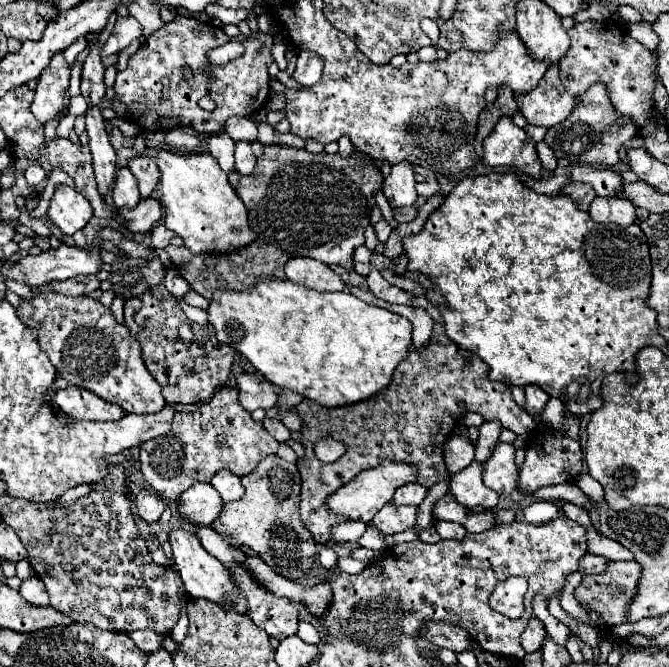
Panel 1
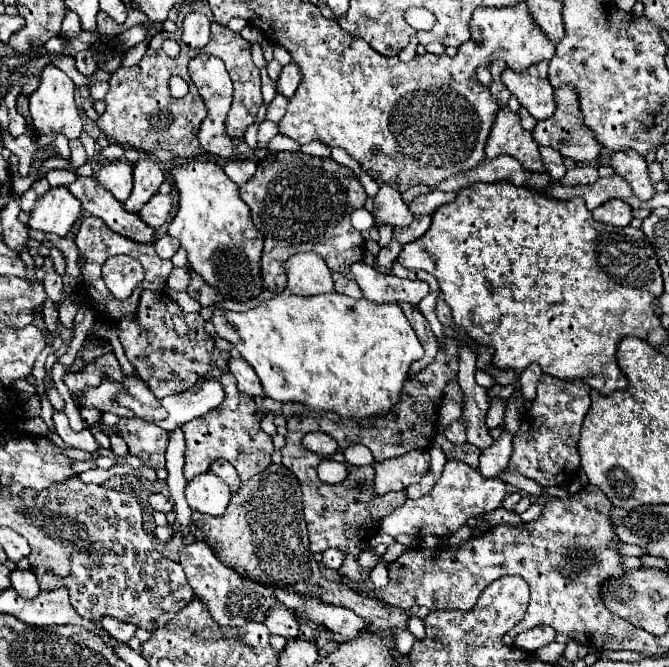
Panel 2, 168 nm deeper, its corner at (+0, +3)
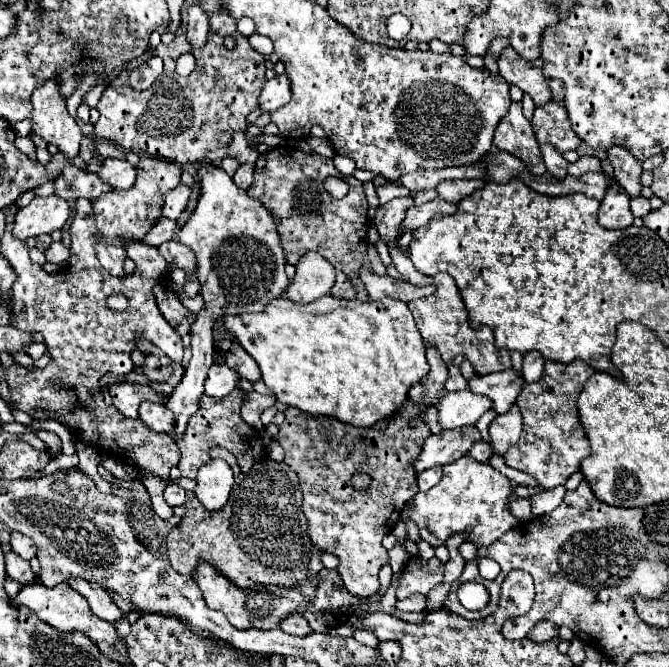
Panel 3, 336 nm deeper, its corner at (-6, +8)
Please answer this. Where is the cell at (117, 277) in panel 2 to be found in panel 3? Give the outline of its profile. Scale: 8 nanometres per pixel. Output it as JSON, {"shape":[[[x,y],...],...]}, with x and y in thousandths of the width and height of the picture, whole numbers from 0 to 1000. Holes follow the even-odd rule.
{"shape":[[[212,234],[209,246],[203,249],[203,273],[194,285],[164,285],[149,297],[138,300],[143,342],[149,348],[149,363],[143,366],[143,384],[149,396],[158,402],[161,411],[182,417],[185,414],[185,387],[188,387],[188,366],[209,363],[224,342],[242,327],[242,306],[248,291],[269,276],[272,252],[266,246],[254,246],[248,240],[236,240],[227,234]]]}

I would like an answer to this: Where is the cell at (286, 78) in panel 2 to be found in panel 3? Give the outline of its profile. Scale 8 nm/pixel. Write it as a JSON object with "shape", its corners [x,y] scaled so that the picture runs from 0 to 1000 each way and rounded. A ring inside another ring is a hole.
{"shape":[[[428,111],[410,114],[395,126],[386,162],[392,168],[410,168],[419,159],[425,159],[428,150],[433,150],[433,120],[428,117]]]}

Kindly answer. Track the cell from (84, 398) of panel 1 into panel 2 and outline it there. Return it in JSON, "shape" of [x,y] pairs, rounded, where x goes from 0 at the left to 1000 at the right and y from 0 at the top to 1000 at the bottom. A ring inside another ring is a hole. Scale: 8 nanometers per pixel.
{"shape":[[[155,565],[152,574],[146,580],[138,580],[138,583],[129,583],[126,589],[114,592],[111,601],[120,607],[120,610],[143,610],[149,613],[152,619],[164,616],[164,619],[173,619],[176,625],[200,625],[200,619],[188,610],[179,610],[176,601],[173,601],[173,592],[179,589],[182,577],[170,568],[161,568]]]}

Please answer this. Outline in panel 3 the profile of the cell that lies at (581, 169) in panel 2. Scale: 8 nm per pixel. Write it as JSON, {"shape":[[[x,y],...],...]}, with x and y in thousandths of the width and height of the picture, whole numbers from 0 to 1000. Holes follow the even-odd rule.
{"shape":[[[870,234],[849,249],[849,261],[855,264],[870,264],[876,258],[897,258],[897,240],[888,234]]]}

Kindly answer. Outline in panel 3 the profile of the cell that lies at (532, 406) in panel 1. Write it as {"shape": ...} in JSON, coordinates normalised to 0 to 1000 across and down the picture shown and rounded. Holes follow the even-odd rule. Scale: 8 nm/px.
{"shape":[[[789,528],[783,531],[780,543],[780,564],[786,573],[801,573],[810,564],[813,555],[813,537],[807,528]]]}

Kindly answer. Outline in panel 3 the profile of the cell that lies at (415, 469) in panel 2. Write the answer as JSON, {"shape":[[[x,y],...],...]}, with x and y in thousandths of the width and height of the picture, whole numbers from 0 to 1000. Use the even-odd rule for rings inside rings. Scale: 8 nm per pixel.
{"shape":[[[712,639],[688,642],[688,645],[661,645],[658,651],[646,651],[643,657],[637,657],[625,690],[619,693],[619,702],[622,702],[622,708],[631,708],[634,702],[646,702],[652,696],[658,696],[658,699],[673,696],[676,690],[685,690],[688,684],[700,681],[703,669],[714,660],[720,660],[720,657],[717,657],[717,648]],[[697,648],[706,648],[706,660],[703,660],[703,654],[697,654]]]}

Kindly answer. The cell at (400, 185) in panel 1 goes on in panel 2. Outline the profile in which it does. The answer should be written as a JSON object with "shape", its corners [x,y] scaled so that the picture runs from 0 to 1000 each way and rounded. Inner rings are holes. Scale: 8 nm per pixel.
{"shape":[[[571,274],[565,292],[559,295],[559,325],[562,331],[583,334],[589,340],[607,340],[619,328],[601,298],[601,289],[592,283],[592,277],[583,274]]]}

